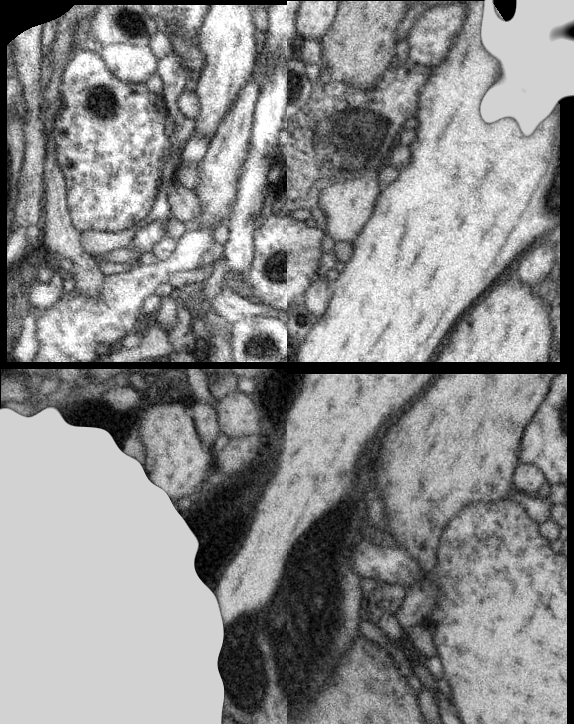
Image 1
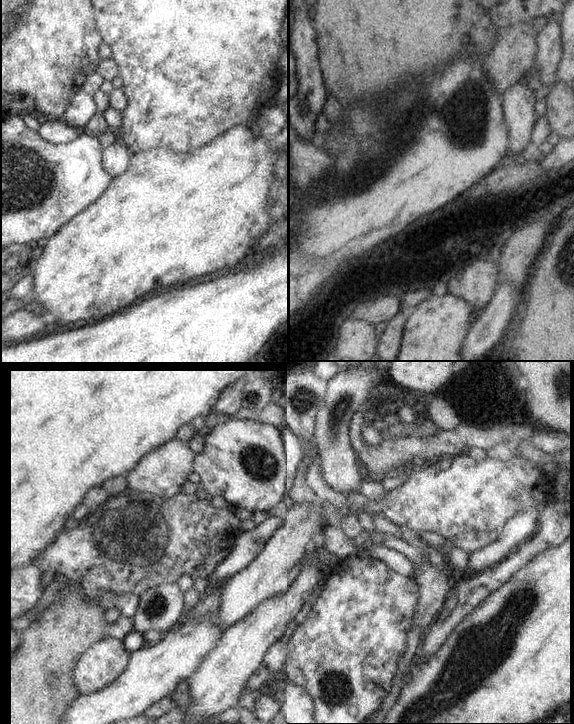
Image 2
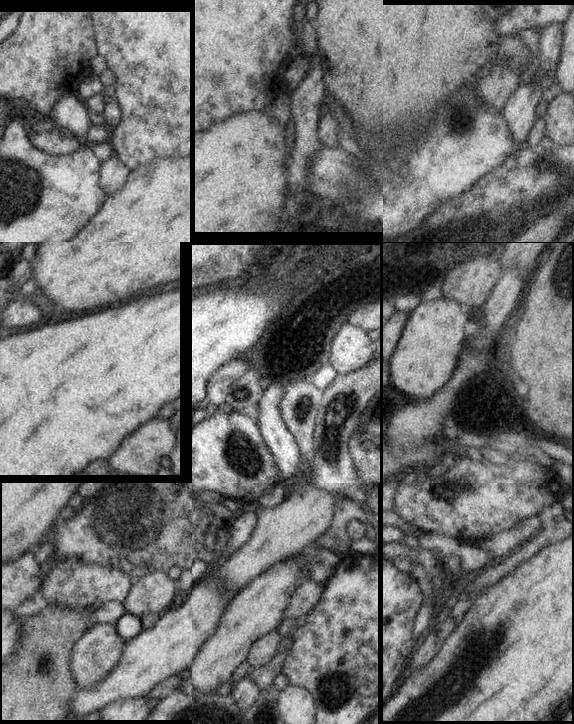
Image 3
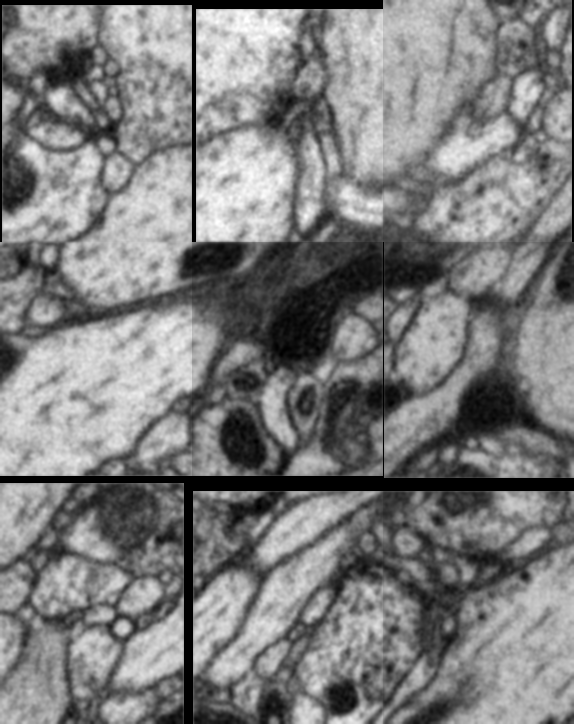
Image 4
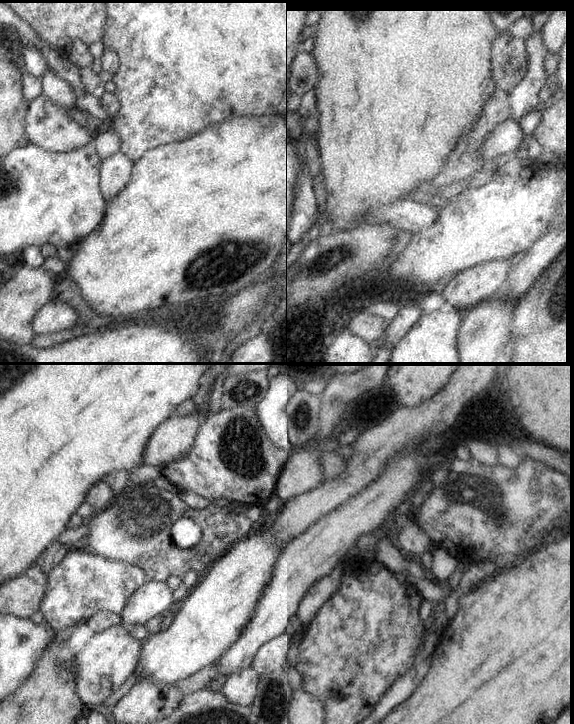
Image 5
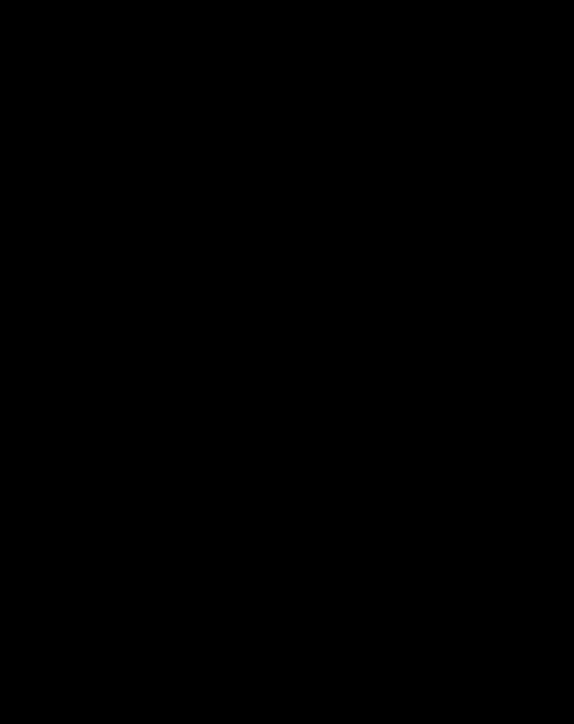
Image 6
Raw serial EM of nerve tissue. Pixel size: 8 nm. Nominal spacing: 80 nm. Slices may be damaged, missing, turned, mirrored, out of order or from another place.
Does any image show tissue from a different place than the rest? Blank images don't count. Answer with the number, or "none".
none

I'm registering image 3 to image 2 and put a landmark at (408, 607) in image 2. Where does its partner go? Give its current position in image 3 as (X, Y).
(410, 605)

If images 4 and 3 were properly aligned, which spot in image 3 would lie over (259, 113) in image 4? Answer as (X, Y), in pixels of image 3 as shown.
(258, 95)

